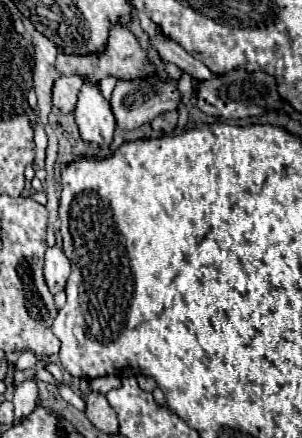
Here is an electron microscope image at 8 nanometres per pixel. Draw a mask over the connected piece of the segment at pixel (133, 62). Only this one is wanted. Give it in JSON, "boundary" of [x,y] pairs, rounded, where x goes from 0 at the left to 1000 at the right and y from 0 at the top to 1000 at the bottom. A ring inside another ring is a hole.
{"boundary":[[[374,53],[361,66],[361,84],[348,94],[348,112],[334,121],[308,126],[189,126],[189,158],[215,171],[268,171],[308,189],[328,189],[354,171],[381,171],[387,180],[454,180],[454,176],[493,176],[513,167],[507,148],[487,144],[487,121],[460,107],[447,80],[421,71],[401,53]]]}

